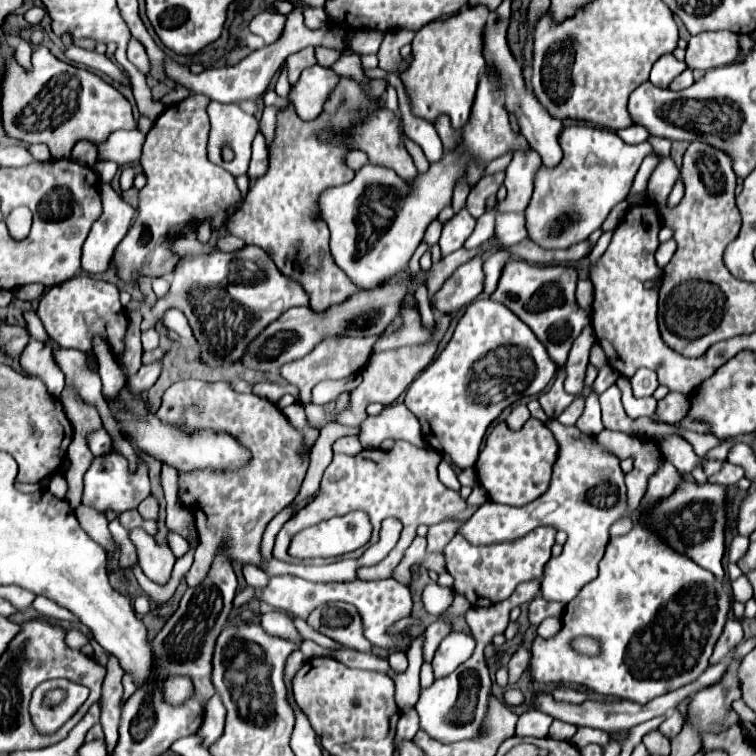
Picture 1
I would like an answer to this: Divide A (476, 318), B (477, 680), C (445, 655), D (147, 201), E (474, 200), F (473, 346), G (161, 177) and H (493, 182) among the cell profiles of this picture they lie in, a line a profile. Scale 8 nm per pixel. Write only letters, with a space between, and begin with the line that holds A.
A F
B
C
D G
E H

